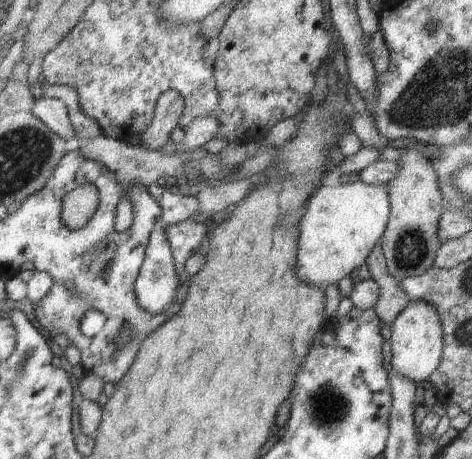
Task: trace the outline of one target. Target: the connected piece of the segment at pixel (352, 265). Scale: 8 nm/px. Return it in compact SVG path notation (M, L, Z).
M363 181L319 186L313 194L311 212L307 212L307 220L301 224L299 276L311 286L325 290L367 264L367 258L387 230L391 199L384 185Z

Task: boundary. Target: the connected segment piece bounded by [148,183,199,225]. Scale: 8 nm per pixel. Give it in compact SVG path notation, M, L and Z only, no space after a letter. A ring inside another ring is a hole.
M157 183L148 186L148 191L162 208L161 220L166 225L179 224L199 214L199 200L196 196L176 194L169 187L161 187Z

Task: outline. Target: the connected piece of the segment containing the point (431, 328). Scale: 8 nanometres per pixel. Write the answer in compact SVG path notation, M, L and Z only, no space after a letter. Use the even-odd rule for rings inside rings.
M423 300L421 302L409 301L391 324L393 368L415 384L429 381L429 376L435 374L443 362L444 337L442 320L435 306Z

